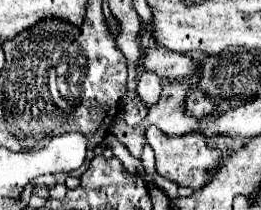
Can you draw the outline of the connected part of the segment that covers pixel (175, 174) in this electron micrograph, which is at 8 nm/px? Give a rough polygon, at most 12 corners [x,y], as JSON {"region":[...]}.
{"region":[[147,127],[157,173],[203,187],[223,159],[195,131],[169,137]]}

